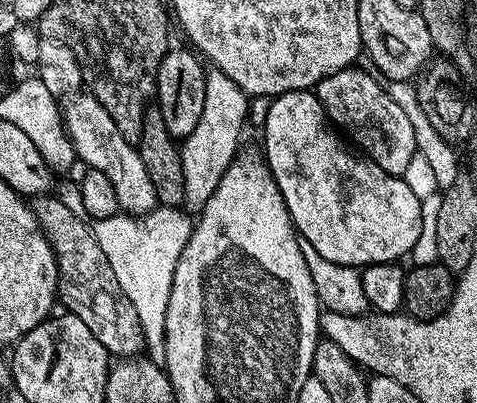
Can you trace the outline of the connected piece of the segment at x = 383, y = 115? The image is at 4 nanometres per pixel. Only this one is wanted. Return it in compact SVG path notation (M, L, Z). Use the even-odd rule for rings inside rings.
M359 68L342 69L321 79L313 92L323 104L332 126L340 130L343 128L342 132L348 138L351 136L360 145L358 148L374 165L381 167L389 175L402 177L405 167L409 167L409 159L413 159L417 152L413 126L409 124L405 111L401 111L401 107L393 103L386 88L382 84L378 85L365 70Z

